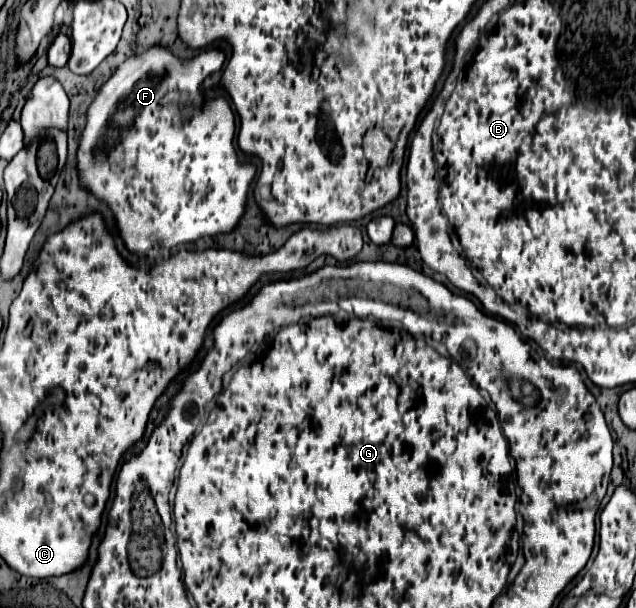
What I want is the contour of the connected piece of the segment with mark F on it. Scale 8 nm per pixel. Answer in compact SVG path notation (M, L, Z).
M153 47L119 65L87 109L87 127L77 151L81 185L111 205L119 233L133 253L149 253L153 247L169 249L199 237L229 233L243 215L255 167L239 163L235 157L233 111L225 99L213 99L205 105L193 103L203 101L201 83L219 71L223 61L225 55L217 49L201 51L191 61L179 61L169 49Z

